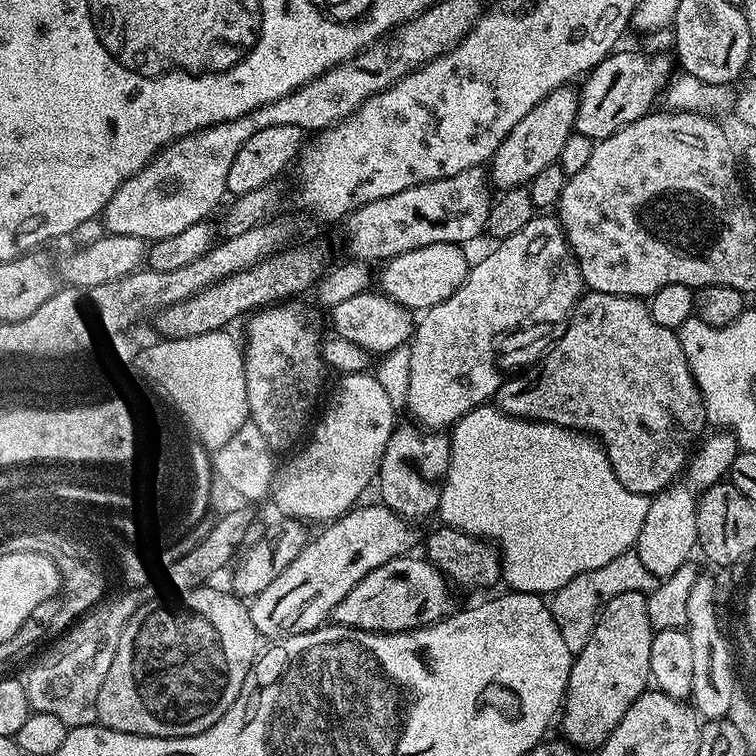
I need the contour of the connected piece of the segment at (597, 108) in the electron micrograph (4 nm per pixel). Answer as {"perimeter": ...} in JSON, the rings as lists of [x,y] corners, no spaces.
{"perimeter":[[[613,52],[587,73],[584,88],[579,89],[575,131],[594,141],[605,140],[622,126],[653,111],[652,103],[667,89],[674,72],[673,61],[669,60],[664,56],[643,56],[640,52]]]}

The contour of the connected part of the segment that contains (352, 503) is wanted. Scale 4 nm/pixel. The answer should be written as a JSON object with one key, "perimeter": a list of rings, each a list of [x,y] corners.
{"perimeter":[[[371,371],[367,372],[349,372],[347,374],[341,375],[340,380],[336,384],[336,389],[332,392],[332,397],[328,400],[328,405],[324,408],[324,413],[319,416],[315,421],[314,427],[311,429],[310,435],[307,437],[308,445],[297,454],[293,460],[288,460],[284,465],[280,464],[279,467],[275,469],[275,476],[272,480],[272,489],[270,493],[270,500],[277,504],[281,508],[283,515],[285,517],[292,517],[296,520],[303,522],[311,522],[310,520],[324,520],[320,522],[331,522],[337,520],[340,516],[345,516],[347,512],[352,511],[353,508],[357,507],[361,503],[360,495],[368,488],[368,483],[370,485],[377,479],[377,472],[379,470],[379,464],[382,462],[383,451],[387,448],[387,442],[390,440],[390,436],[393,431],[395,431],[398,425],[398,410],[390,402],[390,398],[386,395],[386,390],[382,390],[382,382],[378,382],[378,378]]]}

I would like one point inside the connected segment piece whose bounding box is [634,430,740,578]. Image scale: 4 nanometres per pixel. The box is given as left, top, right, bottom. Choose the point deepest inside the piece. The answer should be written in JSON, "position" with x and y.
{"position":[667,538]}

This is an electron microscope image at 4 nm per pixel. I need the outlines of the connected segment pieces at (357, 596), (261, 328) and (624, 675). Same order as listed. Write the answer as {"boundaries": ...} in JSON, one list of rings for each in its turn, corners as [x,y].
{"boundaries":[[[[416,554],[399,556],[366,574],[362,582],[338,602],[331,619],[337,624],[361,628],[367,632],[408,632],[411,628],[424,628],[441,619],[440,607],[448,596],[449,581],[427,558],[419,560]]],[[[280,302],[253,311],[247,320],[248,346],[243,355],[249,417],[272,450],[288,448],[300,435],[305,435],[313,419],[312,407],[324,384],[322,335],[296,302]]],[[[645,593],[618,594],[618,598],[611,600],[602,609],[586,646],[582,646],[582,650],[575,653],[572,669],[568,675],[568,688],[564,691],[562,736],[569,744],[580,750],[583,748],[595,750],[606,742],[606,738],[610,738],[618,722],[622,722],[622,714],[626,714],[626,710],[630,710],[630,706],[634,706],[634,702],[649,687],[650,642],[653,635],[654,630],[650,626],[650,614],[648,613],[648,598]]]]}

